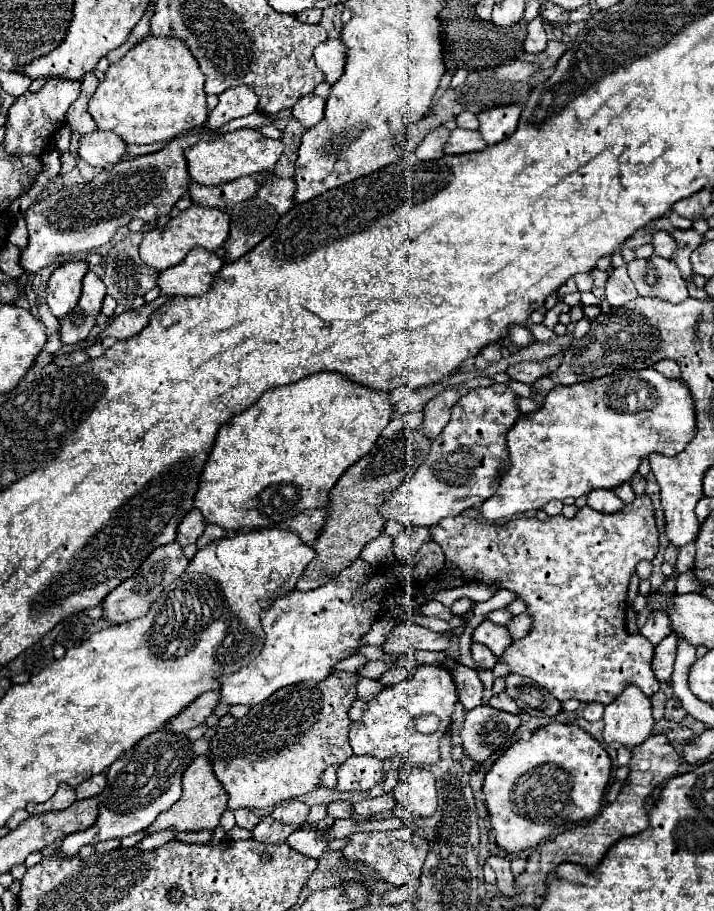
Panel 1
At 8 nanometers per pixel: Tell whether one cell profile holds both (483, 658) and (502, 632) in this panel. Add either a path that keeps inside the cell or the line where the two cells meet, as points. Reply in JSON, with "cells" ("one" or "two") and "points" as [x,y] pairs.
{"cells":"two","points":[[473,641],[483,644],[485,647],[488,647],[489,651],[492,651],[493,655],[496,656],[497,659],[499,659]]}

